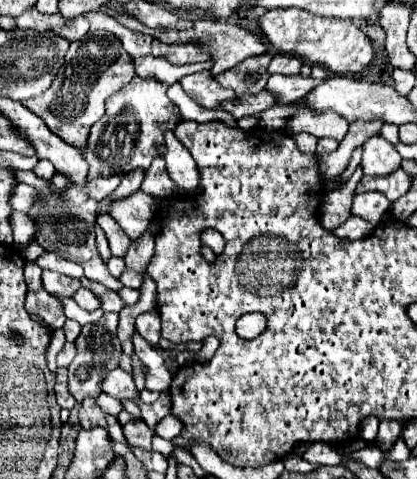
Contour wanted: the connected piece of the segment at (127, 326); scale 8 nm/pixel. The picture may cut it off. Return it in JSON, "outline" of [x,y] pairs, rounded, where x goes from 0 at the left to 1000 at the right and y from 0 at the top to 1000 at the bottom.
{"outline":[[[338,633],[329,637],[314,637],[314,641],[300,641],[290,653],[285,653],[285,687],[281,687],[281,699],[285,699],[285,712],[295,720],[295,737],[305,745],[319,741],[319,716],[314,716],[314,704],[324,695],[324,662],[338,658]]]}

